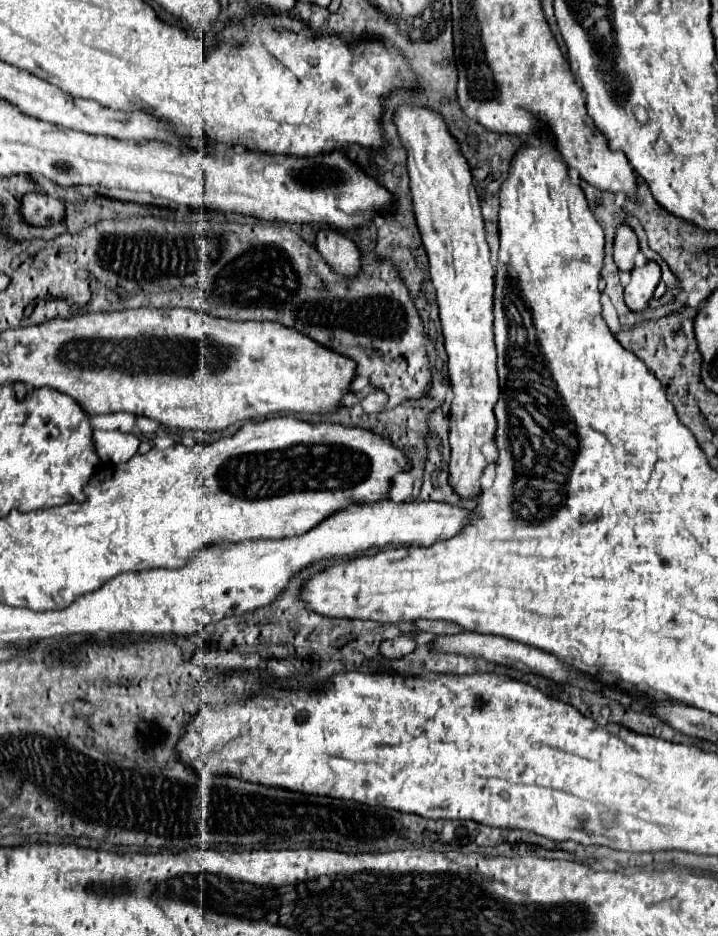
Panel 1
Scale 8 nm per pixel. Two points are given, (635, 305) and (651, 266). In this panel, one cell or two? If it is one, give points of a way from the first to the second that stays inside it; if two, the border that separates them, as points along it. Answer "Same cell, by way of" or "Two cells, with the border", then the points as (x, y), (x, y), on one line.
Same cell, by way of (637, 300), (639, 291)

